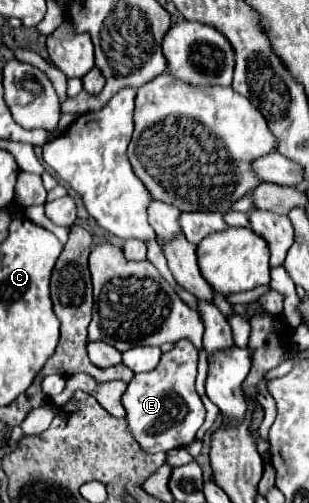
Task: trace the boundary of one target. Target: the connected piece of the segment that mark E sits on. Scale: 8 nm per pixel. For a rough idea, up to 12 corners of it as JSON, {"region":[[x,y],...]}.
{"region":[[180,339],[122,397],[148,453],[184,447],[204,423],[198,351]]}

